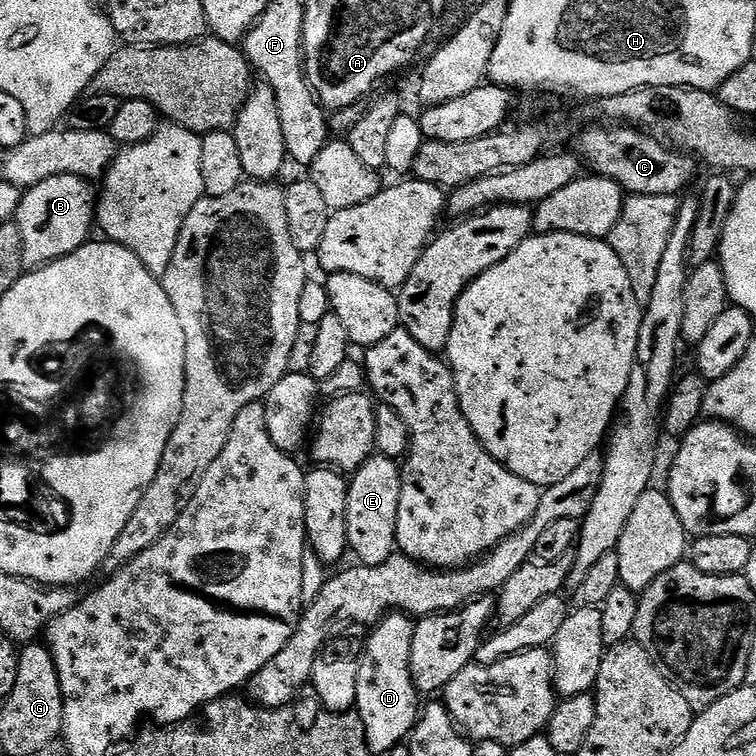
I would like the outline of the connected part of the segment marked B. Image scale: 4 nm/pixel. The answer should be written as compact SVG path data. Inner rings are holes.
M62 174L46 178L21 195L14 223L22 230L25 269L35 270L45 264L53 264L55 260L69 256L83 244L89 243L91 236L88 235L92 228L94 232L94 225L97 223L98 192L92 186L94 184L91 179Z

